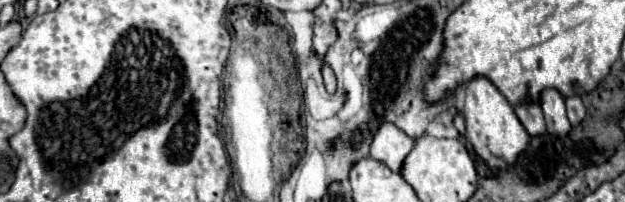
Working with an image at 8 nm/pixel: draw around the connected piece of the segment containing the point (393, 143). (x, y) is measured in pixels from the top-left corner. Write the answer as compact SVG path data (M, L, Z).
M384 121L376 129L374 139L370 143L370 157L386 163L392 171L398 173L406 153L410 153L412 147L414 147L414 139L412 137L408 137L394 123Z

